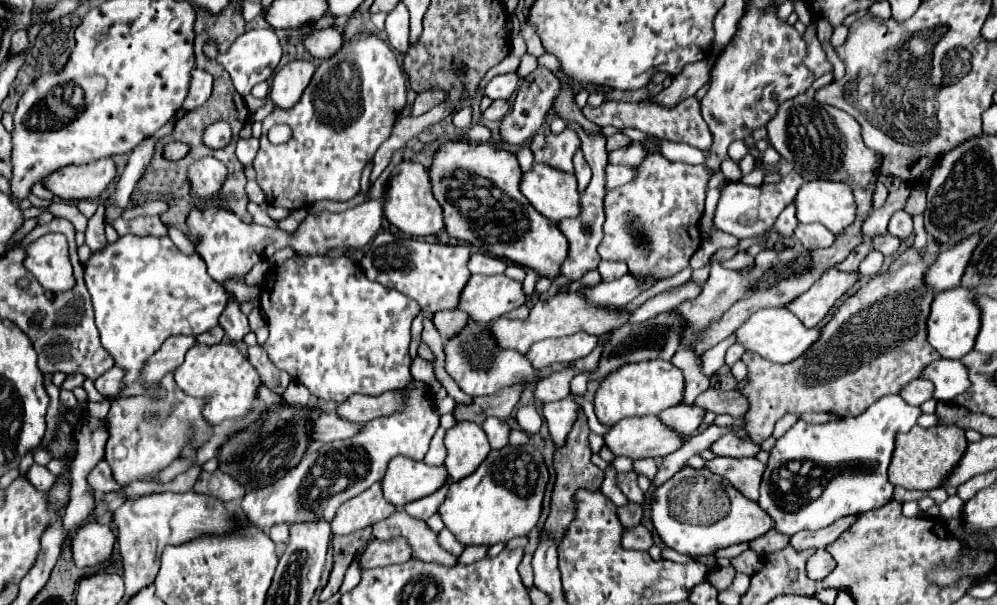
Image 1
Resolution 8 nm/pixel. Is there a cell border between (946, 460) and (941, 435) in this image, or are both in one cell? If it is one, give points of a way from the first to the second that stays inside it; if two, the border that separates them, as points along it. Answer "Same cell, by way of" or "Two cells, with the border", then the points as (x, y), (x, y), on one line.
Same cell, by way of (950, 446)

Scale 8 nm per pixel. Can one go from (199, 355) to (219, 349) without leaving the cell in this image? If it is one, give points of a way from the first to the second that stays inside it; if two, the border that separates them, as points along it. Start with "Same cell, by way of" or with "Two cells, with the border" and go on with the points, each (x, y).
Same cell, by way of (209, 355)

